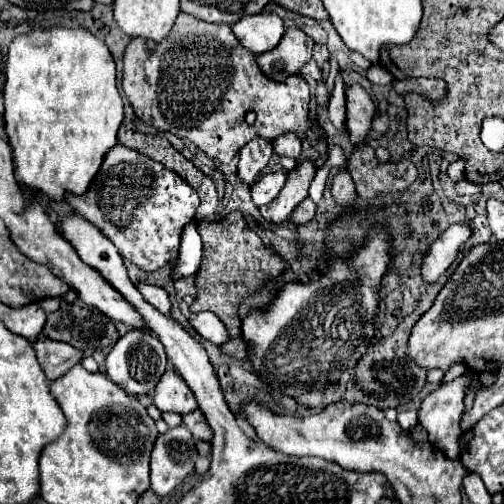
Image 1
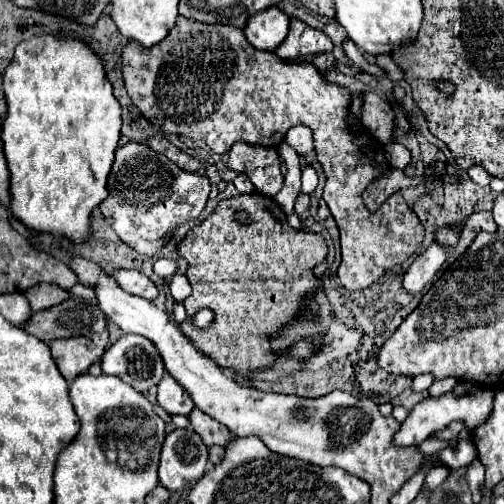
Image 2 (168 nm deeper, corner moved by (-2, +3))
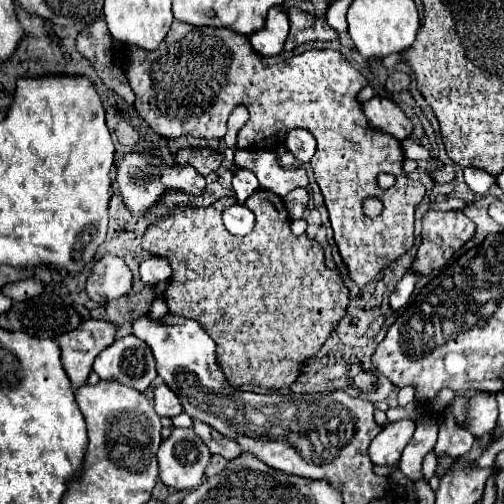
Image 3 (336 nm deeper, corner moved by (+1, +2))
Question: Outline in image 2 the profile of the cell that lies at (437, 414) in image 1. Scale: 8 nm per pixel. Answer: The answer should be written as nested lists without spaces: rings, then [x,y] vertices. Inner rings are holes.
[[[486,389],[476,394],[466,394],[466,396],[454,396],[452,392],[442,394],[440,398],[424,398],[420,404],[416,404],[412,408],[412,412],[408,414],[408,418],[402,422],[400,430],[396,432],[396,436],[392,436],[392,444],[396,446],[416,446],[422,444],[432,432],[446,428],[452,420],[460,420],[464,422],[466,430],[472,432],[472,428],[476,428],[478,424],[484,424],[484,418],[490,416],[492,412],[495,394],[492,390]]]

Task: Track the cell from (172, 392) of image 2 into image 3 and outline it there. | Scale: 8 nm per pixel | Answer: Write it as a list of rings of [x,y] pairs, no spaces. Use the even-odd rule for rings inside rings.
[[[165,383],[155,389],[155,411],[161,417],[175,417],[183,411],[177,395]]]

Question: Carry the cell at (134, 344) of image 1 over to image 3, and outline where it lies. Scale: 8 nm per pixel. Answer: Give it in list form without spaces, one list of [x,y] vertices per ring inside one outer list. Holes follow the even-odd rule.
[[[135,335],[117,339],[113,345],[103,349],[93,365],[93,371],[101,379],[113,379],[137,391],[145,391],[157,377],[155,357],[145,341]]]

